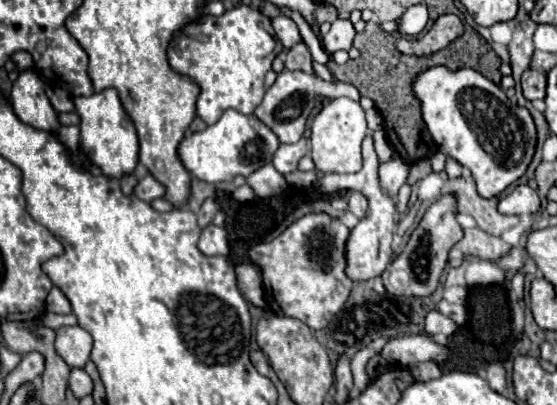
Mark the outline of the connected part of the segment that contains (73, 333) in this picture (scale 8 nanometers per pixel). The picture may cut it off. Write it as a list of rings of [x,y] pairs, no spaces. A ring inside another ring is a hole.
[[[60,327],[56,331],[56,351],[70,367],[84,367],[90,359],[92,337],[82,327]]]

